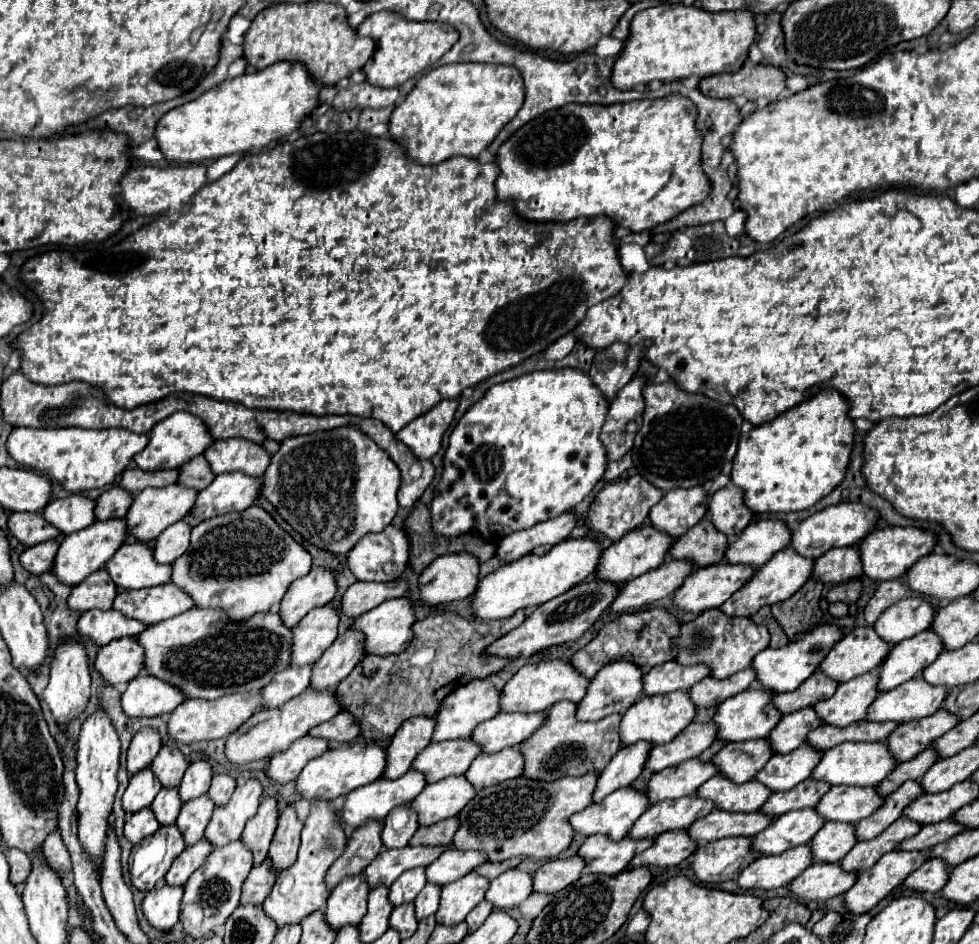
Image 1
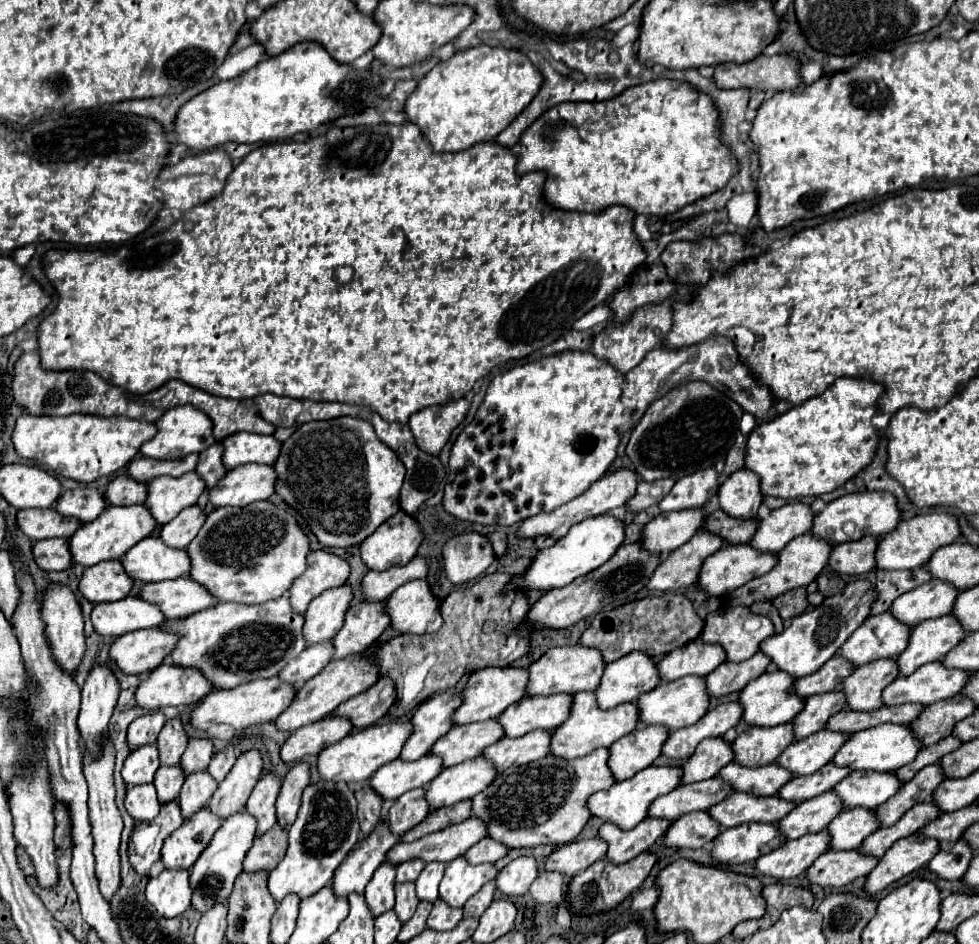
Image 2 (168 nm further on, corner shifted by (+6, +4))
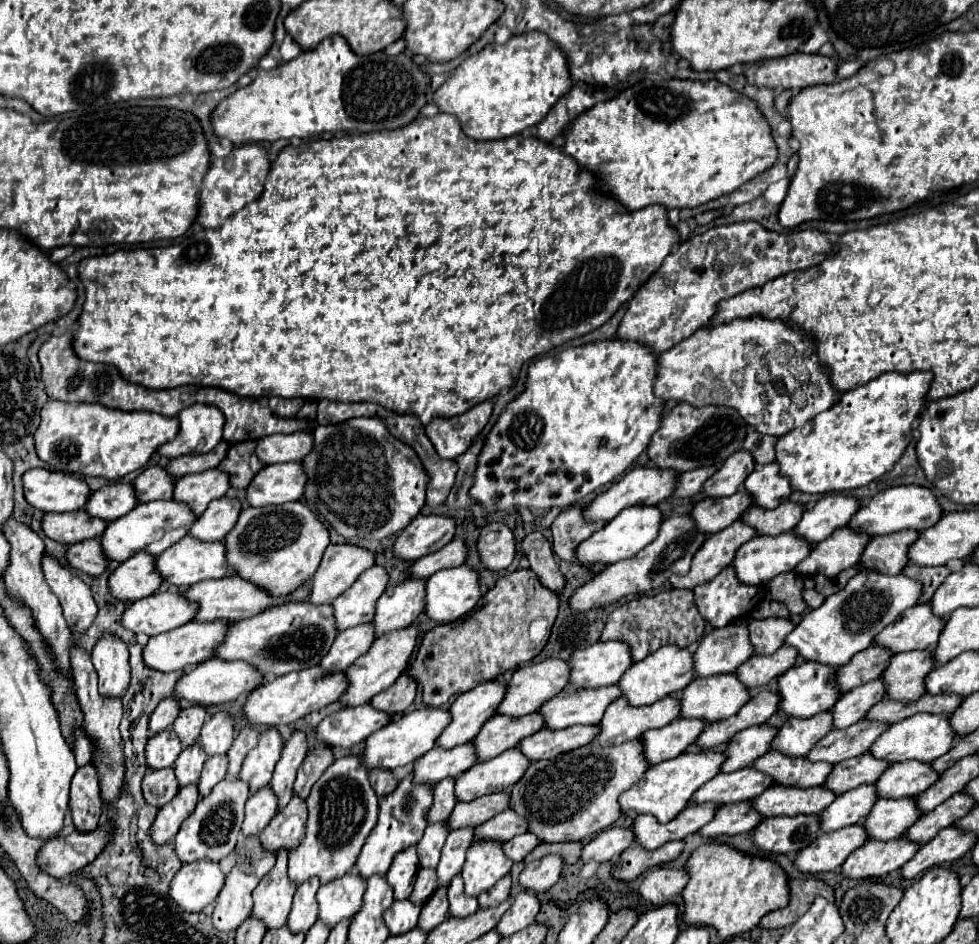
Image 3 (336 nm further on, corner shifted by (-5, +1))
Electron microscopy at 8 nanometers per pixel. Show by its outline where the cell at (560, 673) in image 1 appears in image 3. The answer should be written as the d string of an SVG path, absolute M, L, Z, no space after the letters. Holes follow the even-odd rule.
M599 641L579 649L569 659L571 685L577 689L597 689L617 683L633 665L627 643Z

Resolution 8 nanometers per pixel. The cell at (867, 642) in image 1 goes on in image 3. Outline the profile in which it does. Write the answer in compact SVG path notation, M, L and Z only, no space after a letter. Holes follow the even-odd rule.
M929 603L911 607L901 615L899 621L885 627L875 643L889 647L893 653L913 651L913 649L933 649L941 635L945 619L933 615Z

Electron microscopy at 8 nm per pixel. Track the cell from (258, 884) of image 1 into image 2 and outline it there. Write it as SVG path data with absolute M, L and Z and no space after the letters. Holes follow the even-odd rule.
M274 826L272 830L268 830L266 834L254 840L252 848L244 858L244 872L246 874L256 874L260 870L272 872L282 860L284 852L286 852L286 830ZM278 844L282 844L280 852L278 852Z

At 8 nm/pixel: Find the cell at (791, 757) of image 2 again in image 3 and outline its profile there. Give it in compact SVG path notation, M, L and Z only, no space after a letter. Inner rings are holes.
M861 719L853 727L845 731L831 731L825 735L807 755L809 761L827 761L831 765L841 763L845 759L863 755L869 751L871 743L889 729L889 723L873 723L869 719Z

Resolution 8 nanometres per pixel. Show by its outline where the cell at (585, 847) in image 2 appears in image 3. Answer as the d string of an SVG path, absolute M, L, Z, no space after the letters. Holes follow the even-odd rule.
M609 827L601 831L597 837L593 837L589 843L585 843L581 861L611 861L617 855L621 855L629 845L633 845L633 831L629 827Z

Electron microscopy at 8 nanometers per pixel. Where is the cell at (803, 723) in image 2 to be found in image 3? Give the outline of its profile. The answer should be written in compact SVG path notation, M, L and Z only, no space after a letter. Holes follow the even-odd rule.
M881 677L873 683L865 683L853 691L847 691L841 695L841 699L831 709L833 713L833 725L835 729L845 729L857 721L861 721L869 707L879 703L885 697L885 683L881 683Z

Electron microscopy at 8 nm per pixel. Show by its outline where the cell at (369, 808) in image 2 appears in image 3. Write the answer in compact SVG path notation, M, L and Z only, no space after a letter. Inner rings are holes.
M369 771L369 777L371 777L371 785L379 797L385 797L387 793L391 793L397 787L397 779L391 771Z

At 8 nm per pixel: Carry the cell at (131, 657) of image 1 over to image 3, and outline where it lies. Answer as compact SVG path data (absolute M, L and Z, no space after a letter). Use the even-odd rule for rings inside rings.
M215 619L215 621L191 621L185 623L169 633L159 633L155 637L149 637L149 643L143 651L143 659L149 667L157 671L181 671L181 669L191 669L197 663L207 661L213 657L213 647L225 639L225 631L229 627L229 621L225 619Z

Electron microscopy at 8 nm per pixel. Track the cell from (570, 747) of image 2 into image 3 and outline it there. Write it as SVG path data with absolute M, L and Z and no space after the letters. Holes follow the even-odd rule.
M665 697L653 705L633 707L627 699L613 701L601 721L601 733L597 735L597 743L605 745L621 745L631 739L639 739L645 731L665 727L681 713L681 703L675 697Z

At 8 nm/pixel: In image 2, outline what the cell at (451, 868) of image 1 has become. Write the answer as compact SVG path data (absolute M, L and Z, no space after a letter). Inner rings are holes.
M482 838L478 844L474 844L474 848L468 848L464 858L470 864L482 864L482 862L496 862L498 858L506 856L508 850L504 844L492 840L492 838Z

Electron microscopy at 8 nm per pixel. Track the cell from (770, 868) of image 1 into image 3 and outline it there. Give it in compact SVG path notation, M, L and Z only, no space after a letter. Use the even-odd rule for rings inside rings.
M849 825L837 831L821 833L809 847L799 851L793 861L805 873L833 871L845 863L845 859L869 839L863 825Z

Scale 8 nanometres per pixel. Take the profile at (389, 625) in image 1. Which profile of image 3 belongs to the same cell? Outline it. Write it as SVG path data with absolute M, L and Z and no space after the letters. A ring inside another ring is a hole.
M469 565L437 571L427 579L425 613L437 623L449 623L471 611L481 599L479 573Z

